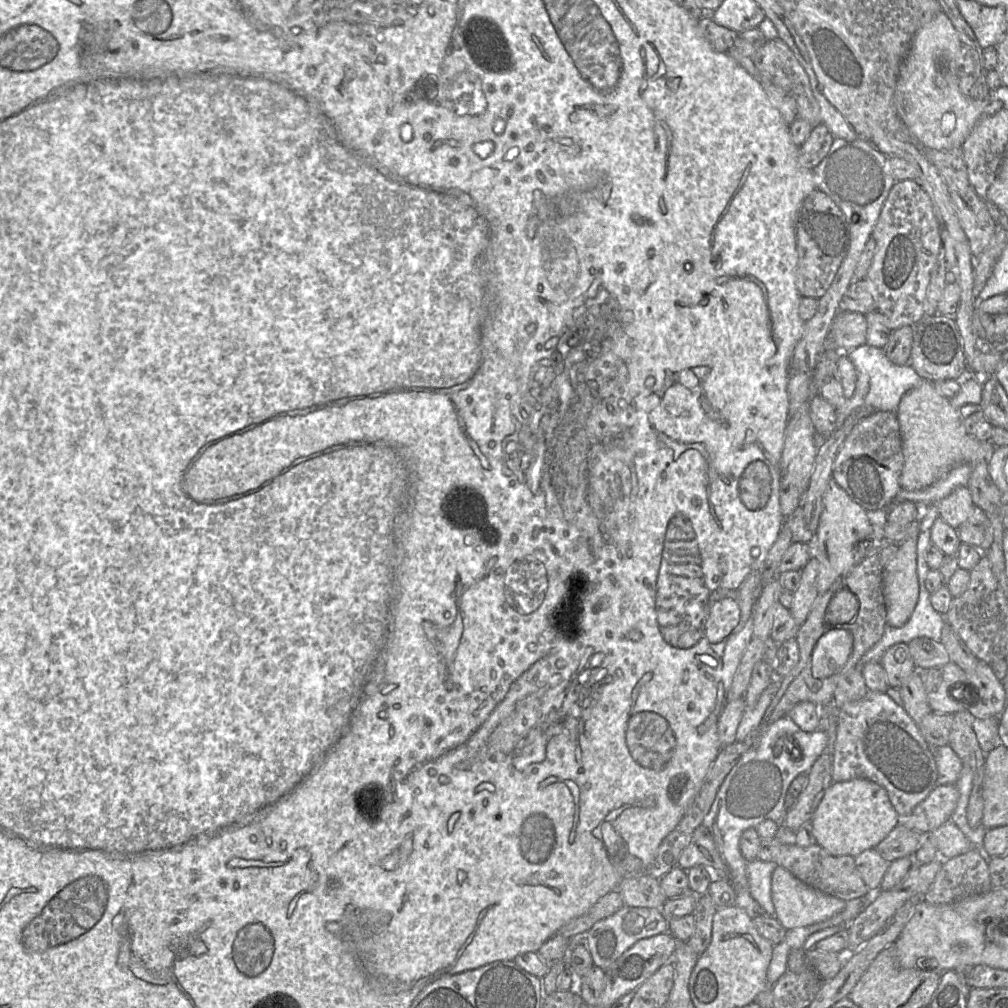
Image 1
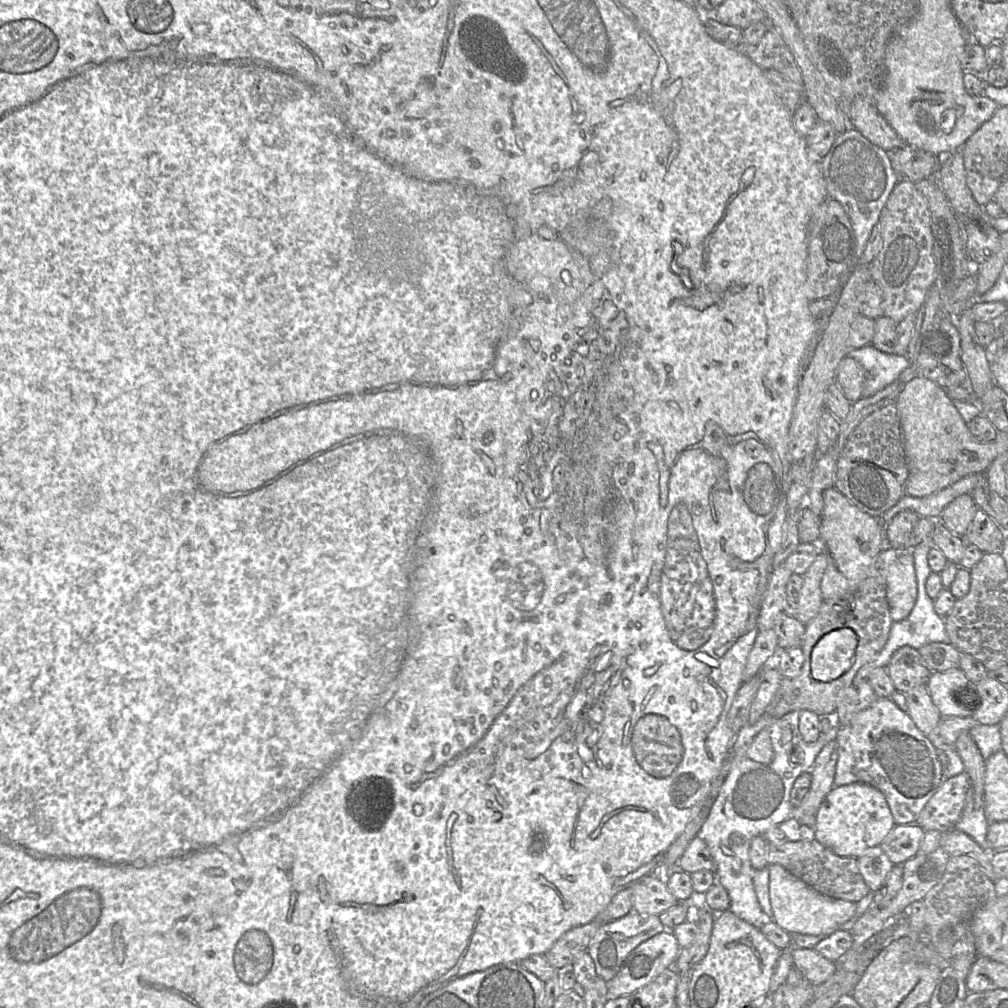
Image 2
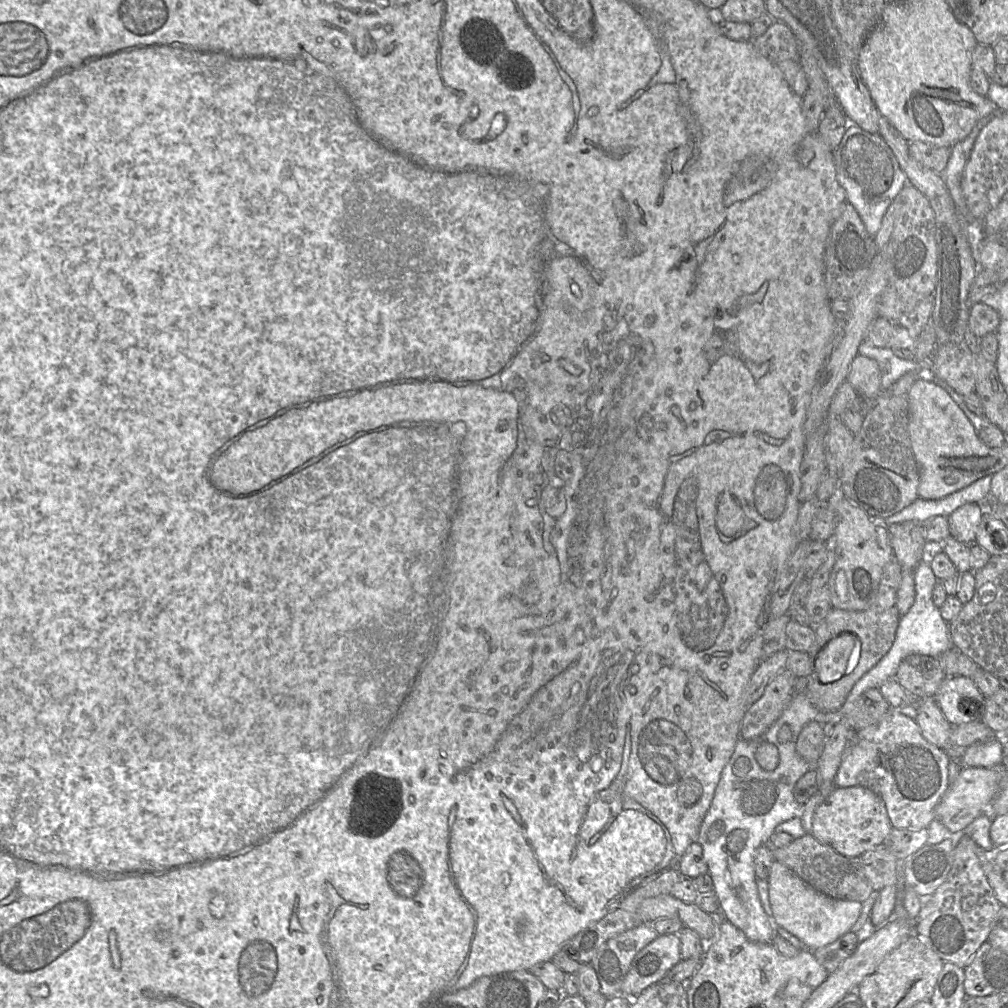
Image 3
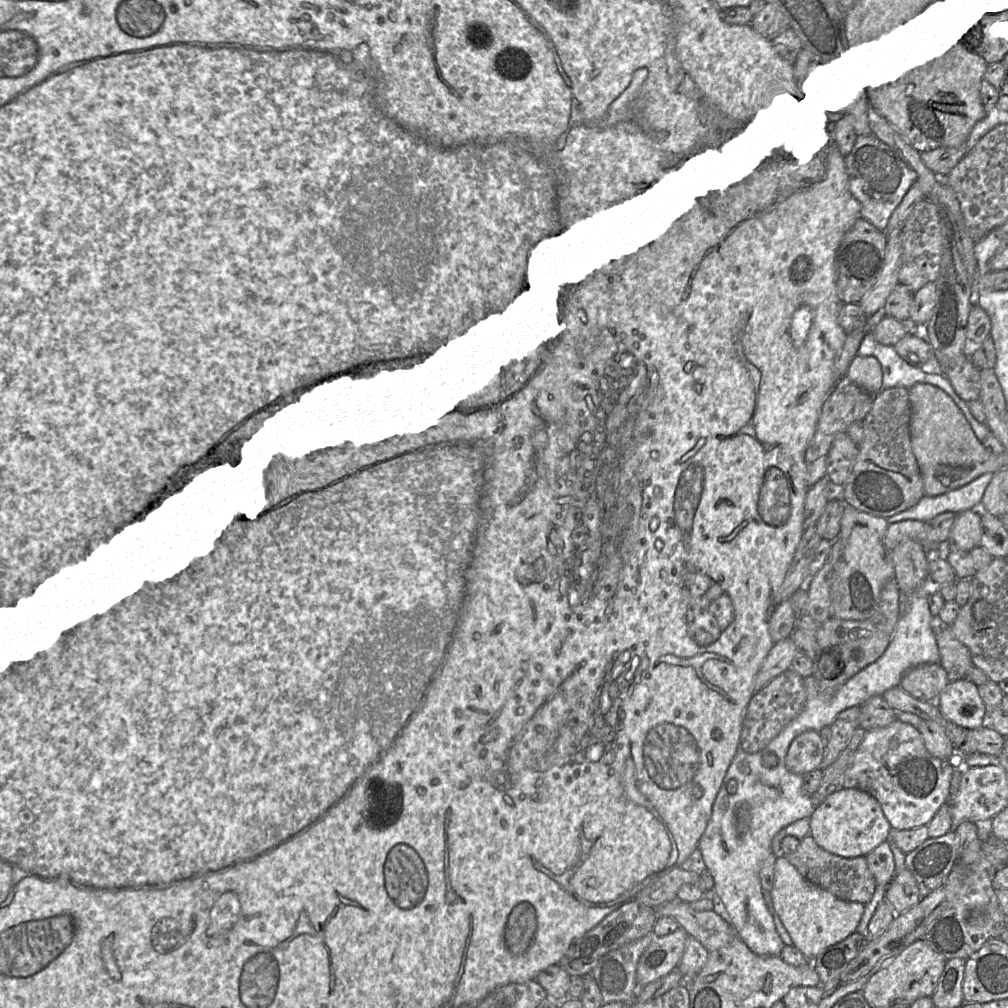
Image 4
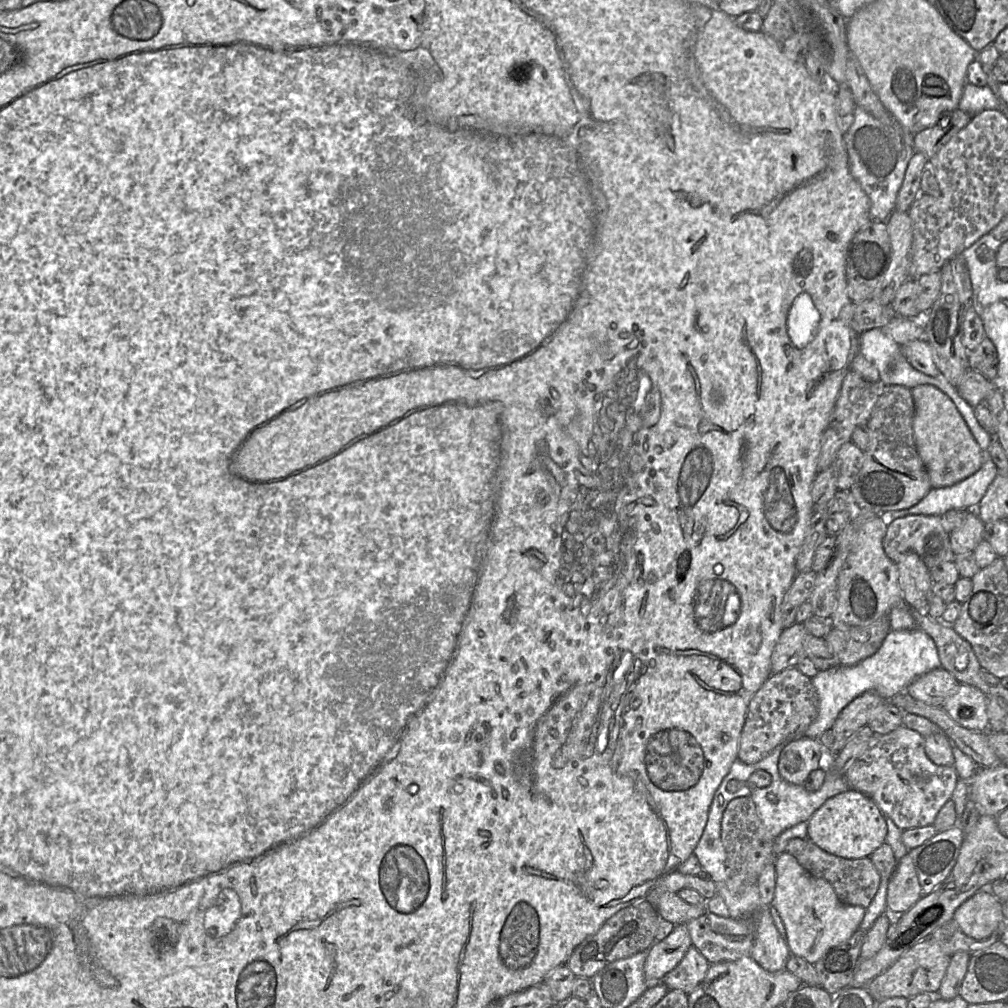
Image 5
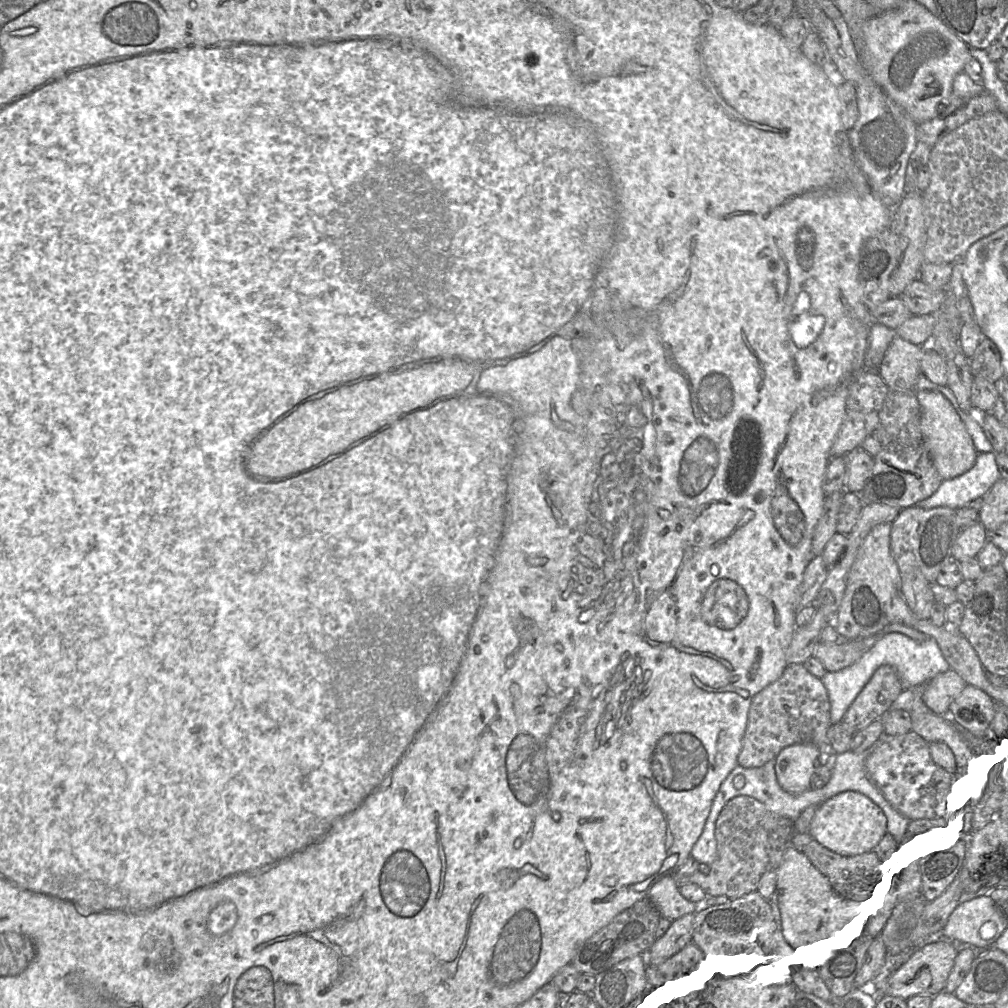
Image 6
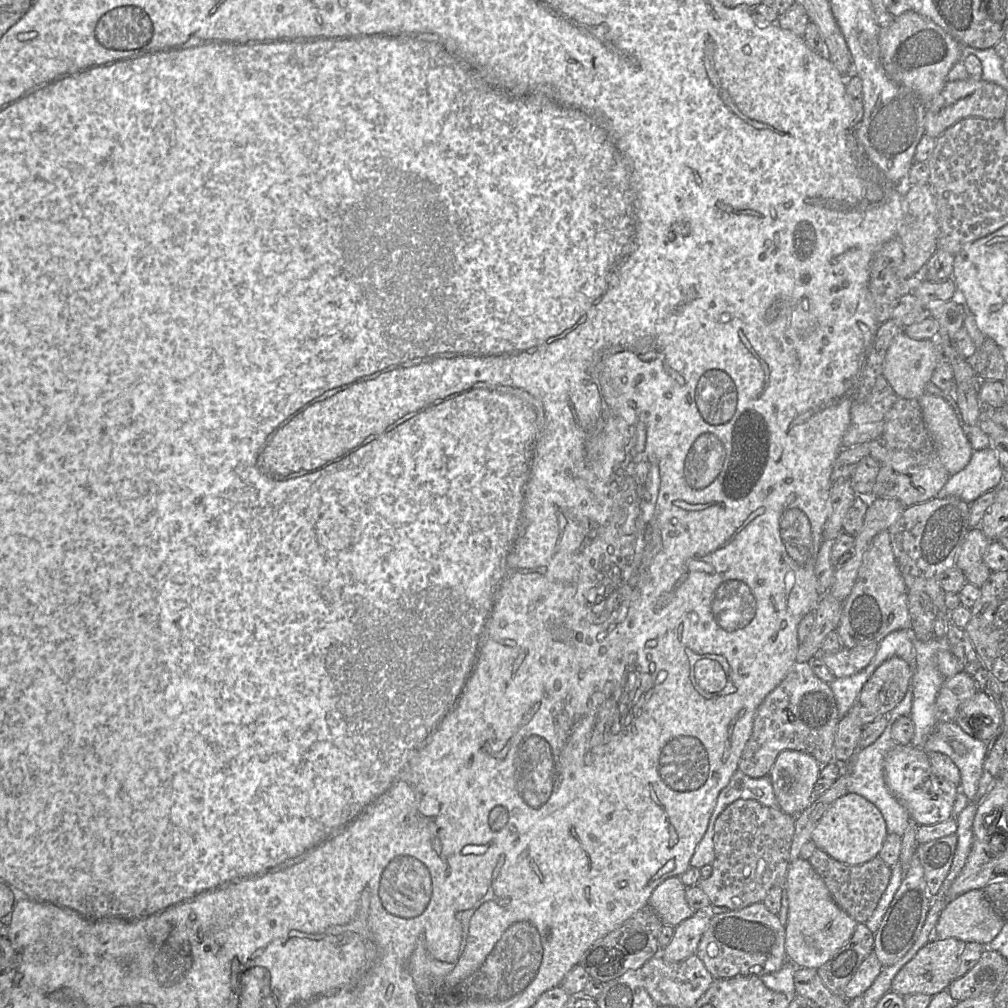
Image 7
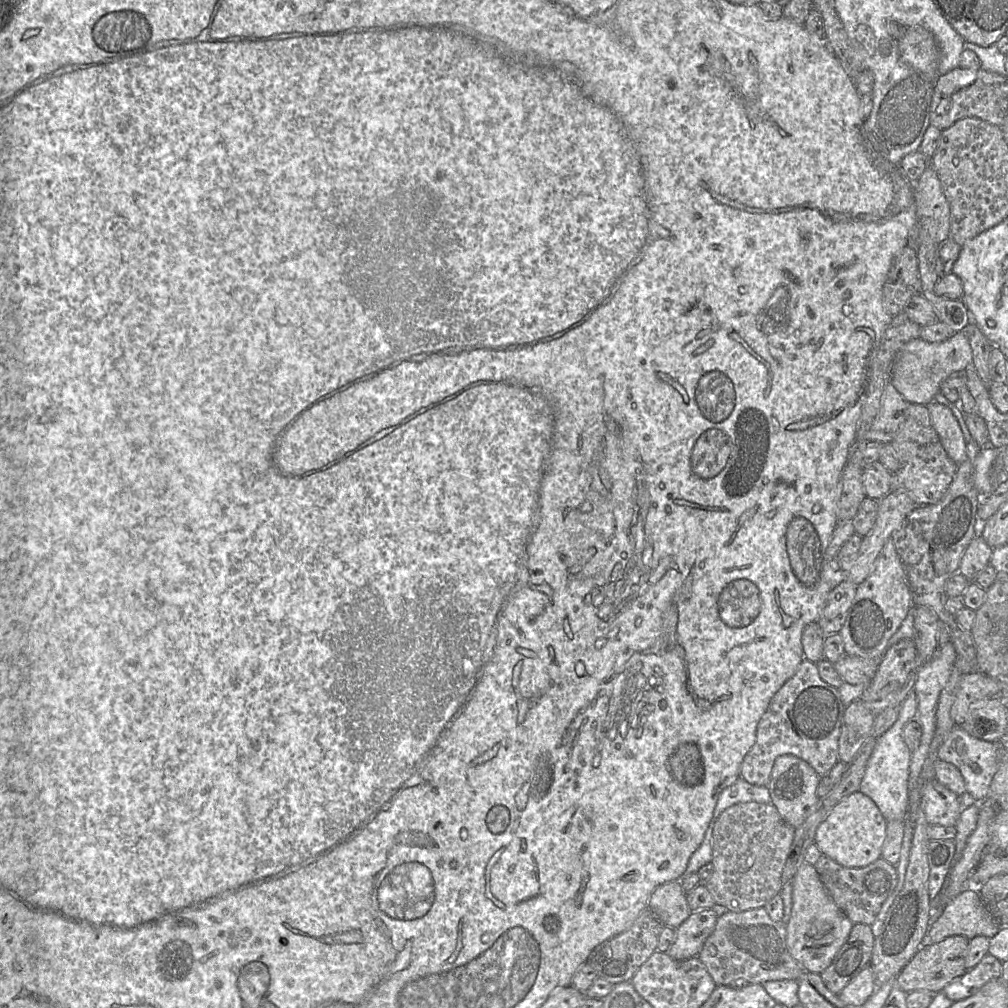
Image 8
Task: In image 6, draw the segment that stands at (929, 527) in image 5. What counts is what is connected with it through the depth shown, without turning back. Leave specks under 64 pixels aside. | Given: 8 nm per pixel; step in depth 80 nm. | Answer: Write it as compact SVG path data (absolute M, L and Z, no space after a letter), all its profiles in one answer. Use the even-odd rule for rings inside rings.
M911 506L902 509L891 523L890 550L899 571L918 569L932 585L941 568L953 561L953 547L959 535L956 510L948 507L924 509Z

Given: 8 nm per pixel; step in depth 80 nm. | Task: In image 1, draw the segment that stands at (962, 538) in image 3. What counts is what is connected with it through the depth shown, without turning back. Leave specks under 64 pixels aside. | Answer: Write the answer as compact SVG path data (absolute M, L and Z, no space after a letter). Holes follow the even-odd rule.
M961 486L938 503L939 517L958 529L967 521L974 507L970 491Z

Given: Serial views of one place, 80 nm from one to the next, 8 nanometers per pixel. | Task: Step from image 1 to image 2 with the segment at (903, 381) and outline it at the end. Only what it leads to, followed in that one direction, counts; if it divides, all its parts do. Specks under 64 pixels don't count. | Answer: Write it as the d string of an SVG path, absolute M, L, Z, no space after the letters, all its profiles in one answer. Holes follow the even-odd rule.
M872 344L850 349L848 356L855 359L865 371L861 398L873 396L881 391L912 365L906 356L880 351Z

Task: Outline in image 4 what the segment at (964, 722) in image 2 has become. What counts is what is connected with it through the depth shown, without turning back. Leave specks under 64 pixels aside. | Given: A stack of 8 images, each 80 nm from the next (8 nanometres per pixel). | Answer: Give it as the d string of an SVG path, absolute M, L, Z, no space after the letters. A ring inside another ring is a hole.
M990 725L967 731L966 739L961 745L959 756L981 753L999 757L1002 752L1005 737L994 730Z

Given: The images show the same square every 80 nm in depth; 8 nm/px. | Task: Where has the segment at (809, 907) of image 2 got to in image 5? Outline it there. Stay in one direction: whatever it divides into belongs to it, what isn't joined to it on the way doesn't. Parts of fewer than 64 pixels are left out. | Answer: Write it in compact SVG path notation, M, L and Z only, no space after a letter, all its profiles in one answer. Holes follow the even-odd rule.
M786 851L776 856L776 887L771 905L777 909L786 929L790 953L815 964L829 949L847 941L864 918L866 909L844 904L823 878L812 876Z

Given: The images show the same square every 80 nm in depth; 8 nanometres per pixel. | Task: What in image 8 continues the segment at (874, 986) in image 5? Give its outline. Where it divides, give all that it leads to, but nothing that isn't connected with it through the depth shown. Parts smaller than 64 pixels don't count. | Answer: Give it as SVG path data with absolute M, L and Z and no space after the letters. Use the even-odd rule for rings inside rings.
M950 936L939 943L922 945L896 977L896 986L906 993L925 991L937 994L942 992L950 982L967 972L965 962L969 942L970 940L965 936Z

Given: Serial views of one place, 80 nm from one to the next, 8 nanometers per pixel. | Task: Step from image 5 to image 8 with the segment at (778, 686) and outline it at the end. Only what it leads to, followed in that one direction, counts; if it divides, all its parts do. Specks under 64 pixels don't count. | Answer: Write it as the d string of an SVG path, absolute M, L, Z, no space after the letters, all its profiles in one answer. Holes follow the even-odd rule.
M804 658L796 673L775 693L759 720L756 741L744 757L740 776L753 786L768 786L774 762L784 754L791 754L808 762L820 777L825 776L838 762L838 742L845 710L838 689L824 682L816 664Z

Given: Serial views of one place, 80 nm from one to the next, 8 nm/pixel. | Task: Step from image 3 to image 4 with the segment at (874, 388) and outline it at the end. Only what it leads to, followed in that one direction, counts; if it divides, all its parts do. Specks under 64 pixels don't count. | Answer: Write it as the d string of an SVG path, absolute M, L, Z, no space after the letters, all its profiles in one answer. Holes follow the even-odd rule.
M856 355L850 363L846 375L872 395L876 395L883 389L882 367L873 356Z

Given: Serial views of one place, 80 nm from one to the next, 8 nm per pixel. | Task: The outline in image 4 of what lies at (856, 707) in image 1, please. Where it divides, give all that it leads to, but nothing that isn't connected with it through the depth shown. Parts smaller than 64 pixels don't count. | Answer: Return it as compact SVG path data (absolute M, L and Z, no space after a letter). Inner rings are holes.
M896 719L886 727L866 731L844 772L843 788L856 788L872 795L881 805L893 830L912 829L928 825L942 805L949 801L953 772L951 758L942 760L932 756L924 745L920 731L911 724Z

